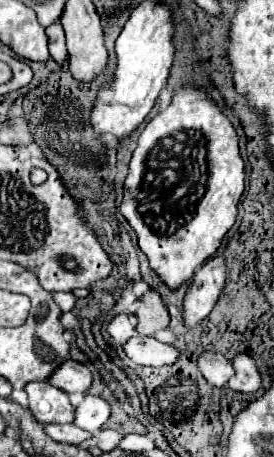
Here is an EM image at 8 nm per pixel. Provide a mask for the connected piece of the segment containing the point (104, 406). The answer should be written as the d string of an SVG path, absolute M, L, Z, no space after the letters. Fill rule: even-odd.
M85 396L77 406L73 414L73 424L77 428L83 428L87 432L99 432L103 424L109 420L109 404L99 396Z

